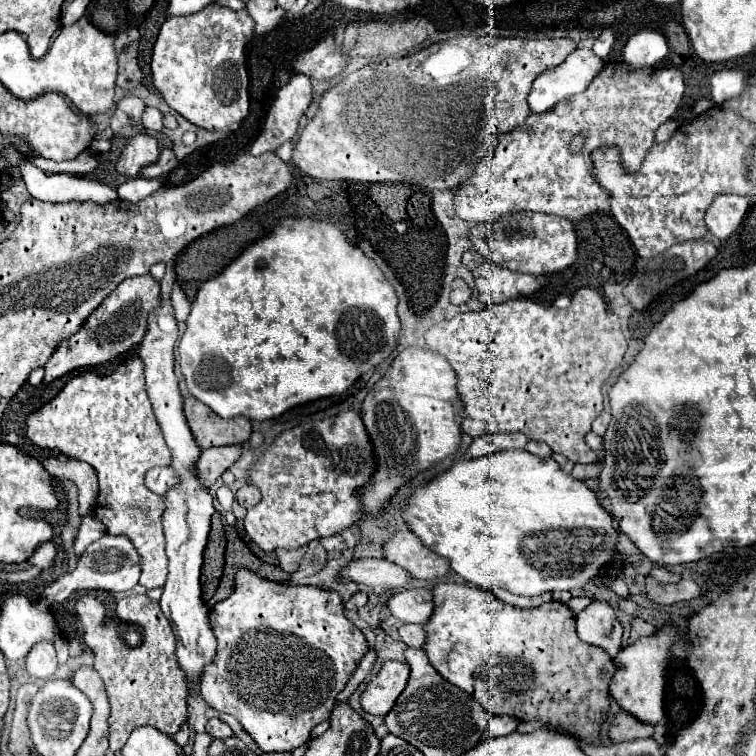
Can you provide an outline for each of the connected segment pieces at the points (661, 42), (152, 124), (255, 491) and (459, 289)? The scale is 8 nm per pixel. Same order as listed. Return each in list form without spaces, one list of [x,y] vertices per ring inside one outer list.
[[[640,29],[624,47],[624,61],[632,67],[652,67],[668,53],[668,43],[658,29]]]
[[[146,107],[142,113],[142,125],[144,125],[144,129],[148,129],[152,133],[162,131],[162,113],[158,109]]]
[[[244,485],[244,487],[236,493],[236,501],[238,501],[242,507],[250,509],[250,507],[254,507],[254,505],[260,503],[260,489],[254,487],[254,485]]]
[[[456,279],[454,285],[452,285],[452,293],[450,293],[450,303],[452,305],[462,305],[470,299],[472,295],[472,289],[462,281],[462,279]]]

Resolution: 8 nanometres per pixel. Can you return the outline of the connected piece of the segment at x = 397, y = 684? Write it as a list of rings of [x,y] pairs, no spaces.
[[[384,661],[380,671],[374,675],[374,679],[366,685],[364,693],[360,695],[360,705],[370,715],[384,717],[398,695],[404,691],[406,681],[410,675],[410,667],[400,661]]]

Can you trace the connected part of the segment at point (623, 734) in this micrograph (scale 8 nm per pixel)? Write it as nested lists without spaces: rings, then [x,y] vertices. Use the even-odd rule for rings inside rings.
[[[618,711],[610,723],[610,729],[608,729],[608,737],[612,743],[644,739],[644,737],[650,737],[652,733],[654,733],[652,725],[634,721],[634,717],[630,717],[626,711]]]

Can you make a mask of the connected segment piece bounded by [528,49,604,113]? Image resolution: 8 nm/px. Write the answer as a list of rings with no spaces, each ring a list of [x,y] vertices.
[[[578,49],[570,53],[558,67],[540,73],[530,89],[528,105],[532,113],[544,113],[558,101],[564,101],[576,93],[582,93],[588,83],[600,73],[604,61],[590,49]]]

